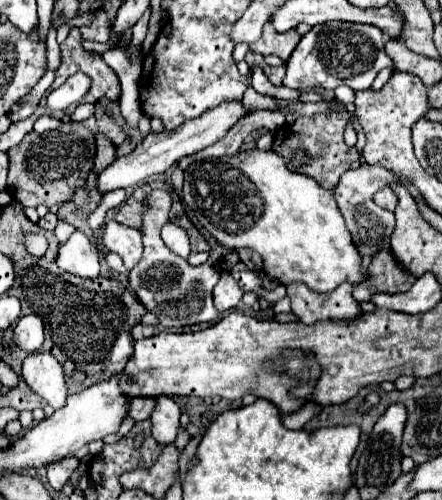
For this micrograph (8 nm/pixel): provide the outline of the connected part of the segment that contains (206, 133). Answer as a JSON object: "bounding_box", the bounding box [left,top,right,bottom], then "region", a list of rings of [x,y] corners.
{"bounding_box":[97,101,249,195],"region":[[[235,101],[233,103],[221,103],[217,109],[209,109],[201,117],[189,119],[189,121],[185,121],[185,125],[181,125],[173,131],[163,131],[163,133],[149,131],[147,137],[139,143],[139,147],[135,147],[129,155],[117,157],[113,161],[113,165],[109,165],[103,173],[97,175],[97,179],[99,179],[97,191],[103,195],[103,193],[109,193],[113,189],[127,189],[127,187],[141,183],[143,179],[147,179],[151,175],[165,173],[179,159],[183,159],[187,155],[195,155],[197,151],[217,143],[221,137],[225,137],[229,127],[233,127],[237,123],[237,119],[241,119],[241,115],[245,115],[245,113],[249,113],[249,111],[245,111],[241,103],[235,103]]]}

